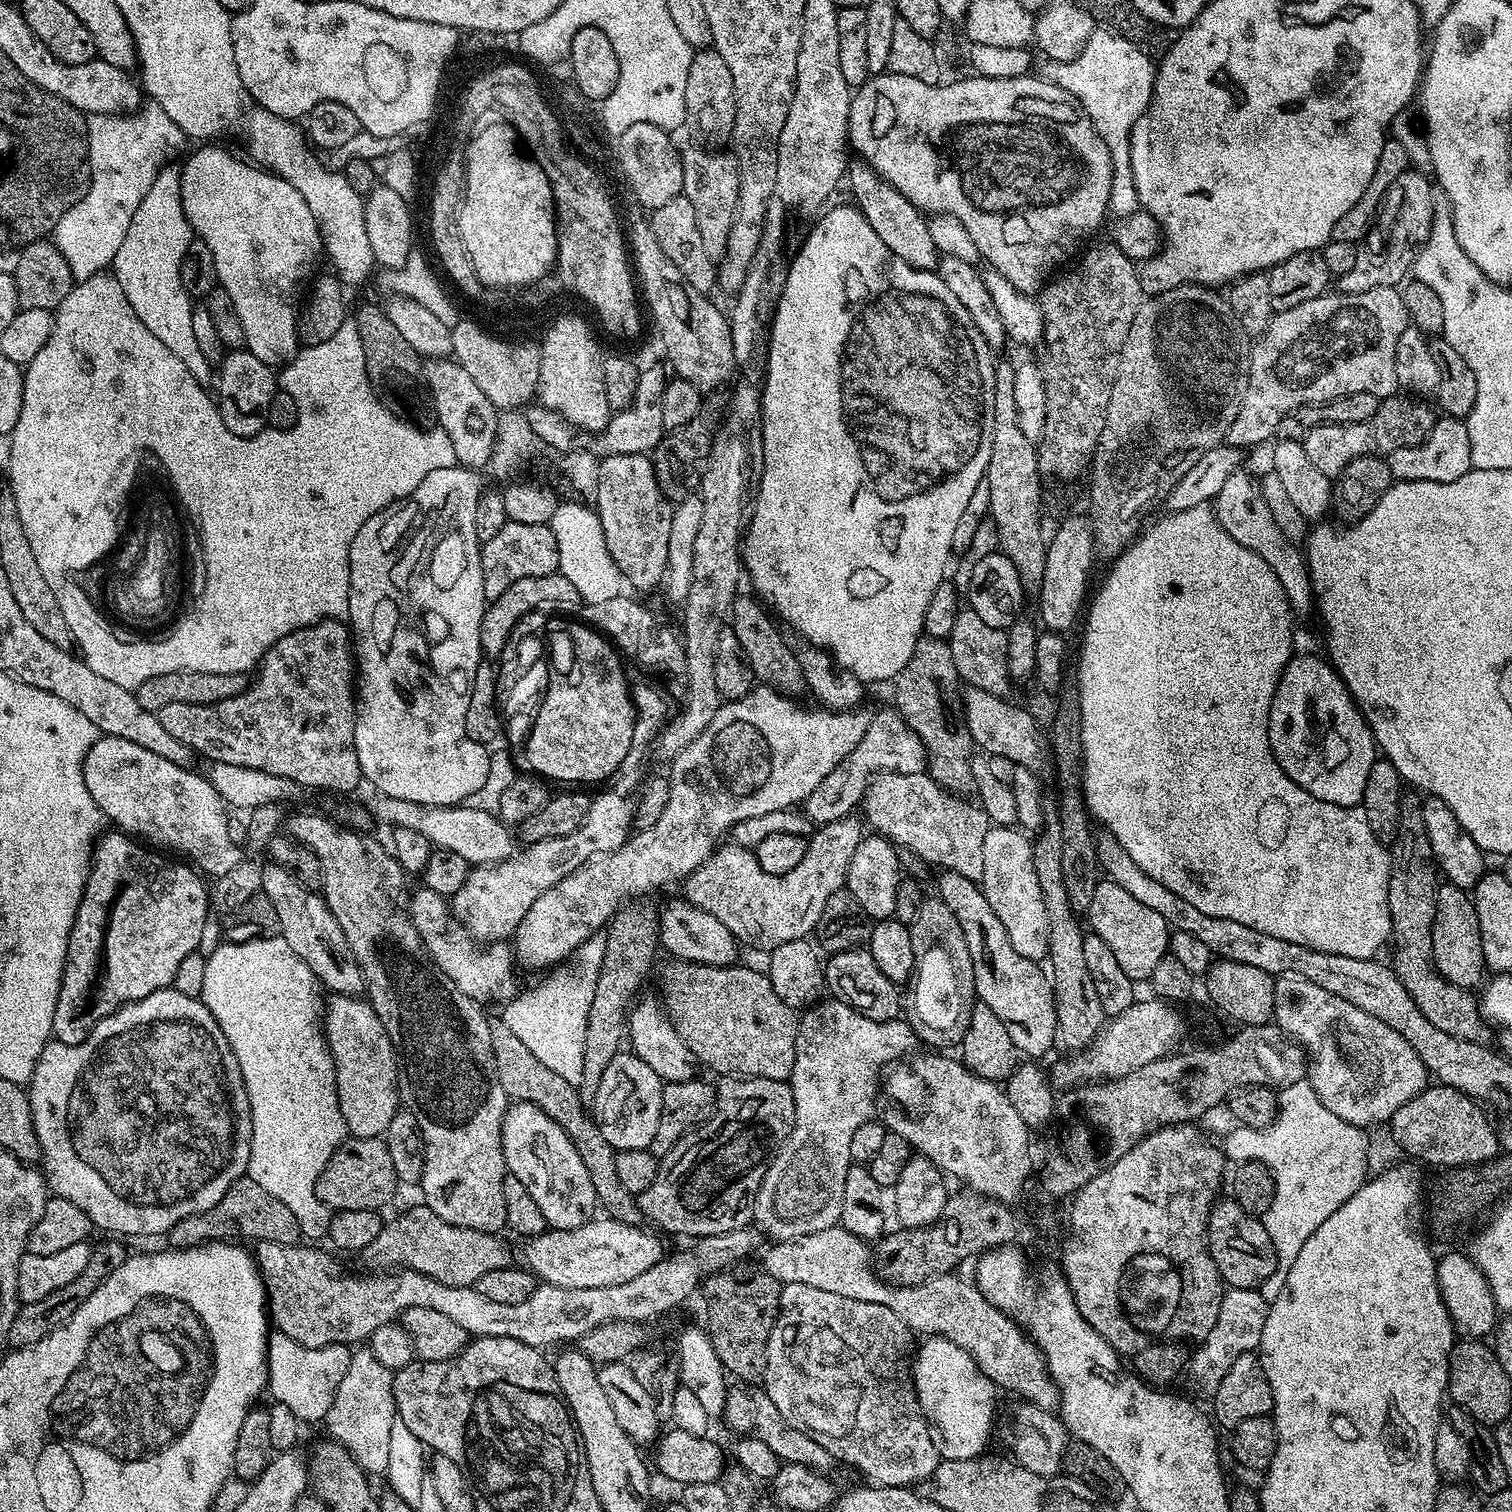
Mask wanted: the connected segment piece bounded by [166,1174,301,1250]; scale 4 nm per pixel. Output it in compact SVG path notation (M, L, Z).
M245 1174L239 1180L235 1180L226 1190L222 1202L202 1214L190 1214L190 1218L182 1218L166 1233L167 1247L196 1248L199 1244L209 1242L224 1242L229 1238L235 1238L240 1242L260 1241L262 1243L282 1243L295 1245L301 1239L298 1218L290 1214L290 1209L283 1202L278 1202L274 1194L266 1194L258 1182L254 1182L251 1176Z

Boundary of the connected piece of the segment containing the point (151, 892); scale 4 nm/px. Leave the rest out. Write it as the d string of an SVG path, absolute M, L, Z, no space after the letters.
M120 830L111 831L105 831L92 849L88 881L70 930L52 1023L52 1036L62 1044L82 1042L102 1018L114 1014L122 1005L169 987L182 958L199 949L202 930L210 922L210 888L203 884L201 873L191 863L175 864L151 852L151 847L137 842L131 835Z

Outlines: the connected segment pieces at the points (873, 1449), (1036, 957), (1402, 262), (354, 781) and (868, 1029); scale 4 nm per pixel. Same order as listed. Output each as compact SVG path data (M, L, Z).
M786 1284L780 1290L780 1313L772 1327L766 1350L766 1370L762 1377L762 1391L778 1406L778 1411L794 1426L794 1430L802 1430L806 1438L814 1438L818 1446L822 1446L832 1455L833 1461L849 1464L857 1468L864 1476L869 1476L871 1483L885 1488L906 1488L916 1486L916 1483L926 1482L940 1465L940 1455L930 1438L928 1423L924 1411L920 1409L920 1402L916 1397L916 1383L912 1380L912 1366L914 1363L914 1333L908 1329L906 1322L894 1314L886 1306L878 1306L874 1302L855 1301L852 1298L830 1294L829 1291L818 1290L817 1287L800 1284Z
M992 826L982 842L982 874L978 878L990 910L998 914L998 922L1006 926L1010 946L1022 958L1040 962L1048 955L1048 918L1046 902L1042 900L1042 886L1034 874L1032 840L1019 827Z
M1409 170L1398 174L1395 182L1388 187L1371 230L1358 245L1358 258L1354 266L1347 274L1338 277L1341 293L1353 296L1366 290L1396 288L1409 275L1414 264L1414 253L1428 239L1434 215L1433 185L1430 180L1428 185L1424 175L1423 171Z
M333 618L331 620L319 620L317 624L311 624L286 634L278 642L274 642L274 646L270 646L270 650L266 650L264 659L260 661L255 676L246 691L234 698L230 698L227 702L227 711L232 711L232 724L220 713L223 711L217 705L191 704L190 702L174 702L171 706L162 706L162 710L156 713L158 721L161 722L162 728L171 737L191 748L193 753L200 755L201 752L202 755L209 756L209 761L212 762L229 763L231 766L252 767L254 770L262 770L267 774L282 775L300 784L305 790L325 788L328 792L352 792L359 784L362 784L358 750L354 746L354 726L356 725L356 702L358 696L354 691L354 637L349 625L343 619Z
M821 999L803 1015L798 1020L794 1070L790 1077L794 1094L794 1126L783 1148L766 1170L766 1178L752 1207L755 1227L765 1237L773 1236L771 1239L776 1242L798 1240L802 1235L817 1234L839 1225L847 1170L853 1163L850 1158L850 1138L858 1126L873 1119L875 1112L872 1111L875 1108L877 1111L878 1085L882 1073L889 1066L905 1059L915 1049L912 1047L918 1044L917 1029L913 1025L912 1029L904 1018L874 1022L874 1018L858 1014L858 1010L846 1006L841 1000Z

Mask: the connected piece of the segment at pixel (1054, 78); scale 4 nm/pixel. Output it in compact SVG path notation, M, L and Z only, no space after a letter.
M1096 30L1078 58L1070 62L1052 62L1047 66L1046 79L1052 84L1062 86L1062 90L1066 90L1080 102L1094 130L1102 134L1102 142L1106 142L1110 150L1114 193L1109 211L1118 218L1135 214L1139 209L1139 200L1134 186L1133 167L1130 166L1130 138L1136 120L1150 103L1153 61L1136 45L1126 42L1126 38L1107 30Z

